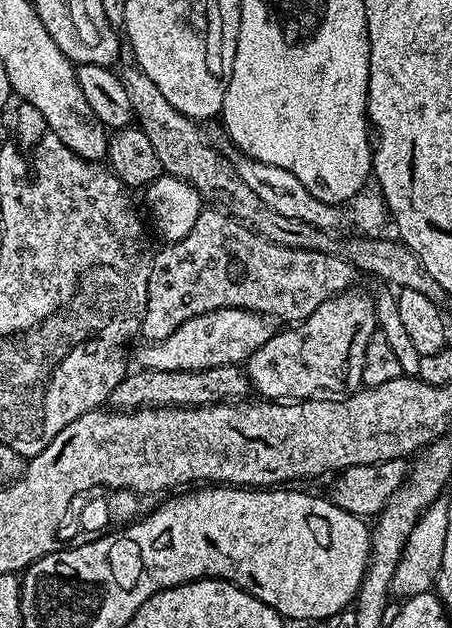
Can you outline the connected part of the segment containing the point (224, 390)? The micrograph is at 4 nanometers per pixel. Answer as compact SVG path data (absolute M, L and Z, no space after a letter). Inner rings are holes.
M228 364L208 368L202 372L154 372L152 370L130 371L115 386L111 397L117 406L196 406L237 402L251 392L248 375L240 367Z

